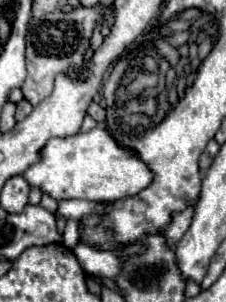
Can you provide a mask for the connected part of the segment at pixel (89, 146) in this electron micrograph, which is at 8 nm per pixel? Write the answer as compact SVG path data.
M92 128L90 132L78 132L70 138L52 138L42 152L42 160L32 164L24 178L30 186L42 188L56 200L84 198L84 200L120 200L136 196L148 188L154 180L150 166L138 156L136 150L122 146L106 128Z

